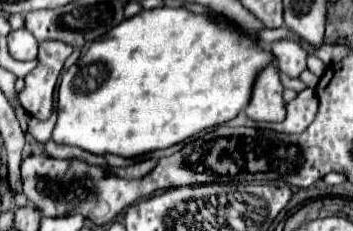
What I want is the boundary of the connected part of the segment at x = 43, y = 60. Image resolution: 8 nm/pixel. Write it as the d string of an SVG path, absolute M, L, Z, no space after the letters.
M42 41L40 51L38 51L38 65L24 77L24 89L20 93L20 103L22 107L38 120L45 121L52 115L52 95L56 81L60 77L60 71L64 67L64 61L72 53L72 47L66 45L64 41Z

